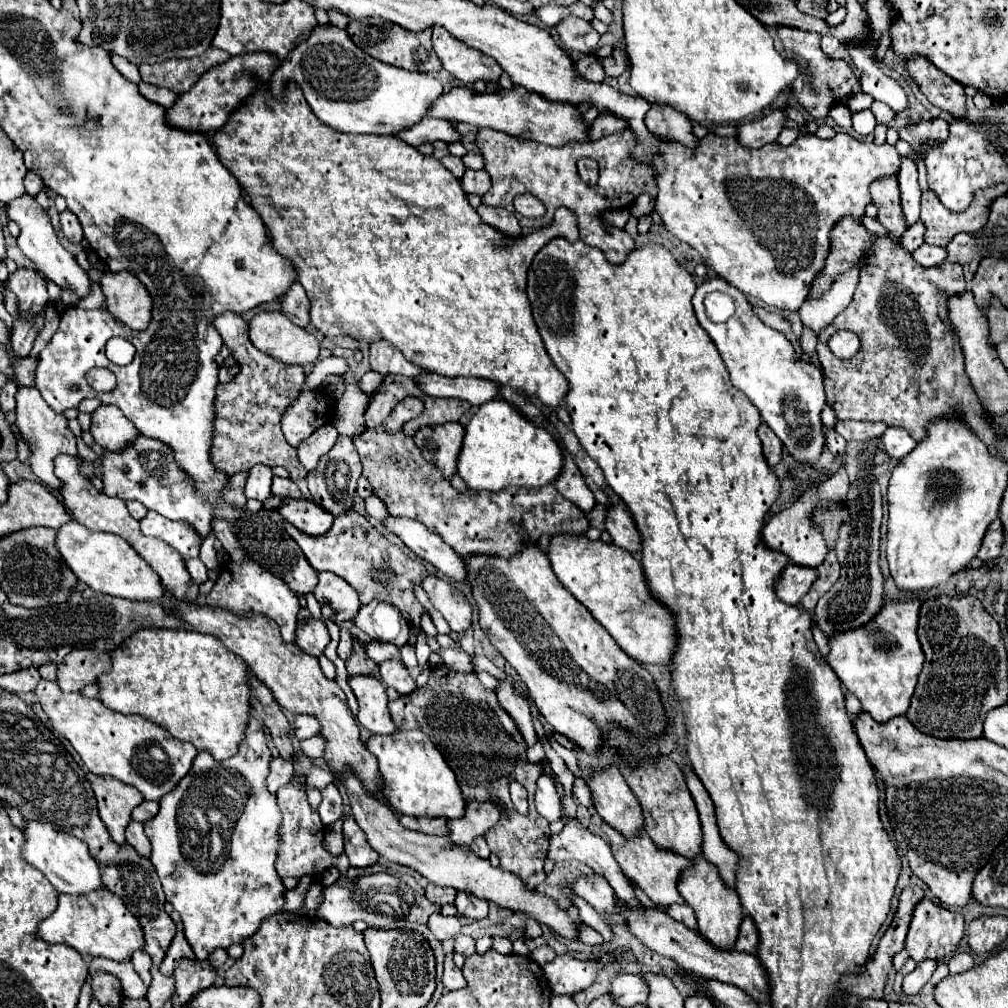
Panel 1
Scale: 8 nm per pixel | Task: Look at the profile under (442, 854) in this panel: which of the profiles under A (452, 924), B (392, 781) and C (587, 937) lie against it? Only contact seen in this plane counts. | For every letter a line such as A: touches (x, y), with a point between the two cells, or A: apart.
A: apart
B: touches (390, 806)
C: touches (578, 931)

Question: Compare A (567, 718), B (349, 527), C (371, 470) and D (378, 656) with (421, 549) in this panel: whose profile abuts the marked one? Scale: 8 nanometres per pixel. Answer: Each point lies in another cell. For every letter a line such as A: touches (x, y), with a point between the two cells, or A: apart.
A: touches (466, 569)
B: touches (416, 556)
C: touches (431, 531)
D: apart

